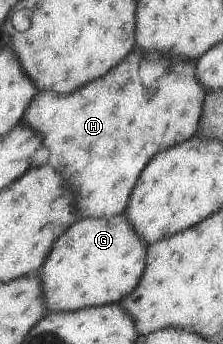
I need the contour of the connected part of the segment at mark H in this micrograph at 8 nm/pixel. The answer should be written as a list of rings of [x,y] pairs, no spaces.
[[[133,50],[133,52],[129,52],[129,54],[131,54],[131,62],[125,62],[125,60],[121,60],[121,62],[117,64],[117,66],[113,66],[113,68],[111,68],[109,72],[105,72],[105,76],[101,76],[101,78],[97,78],[97,80],[89,82],[87,86],[81,86],[81,88],[77,88],[75,92],[71,92],[71,94],[67,94],[67,96],[61,96],[61,94],[53,94],[53,92],[47,92],[47,90],[43,90],[43,92],[37,92],[37,94],[35,94],[35,98],[32,98],[31,102],[29,102],[29,106],[27,106],[27,110],[25,110],[25,114],[23,114],[23,122],[25,122],[25,124],[27,124],[29,128],[33,128],[33,130],[37,130],[37,132],[41,132],[41,134],[43,134],[43,142],[41,142],[41,150],[43,150],[43,152],[47,150],[47,152],[45,152],[45,156],[43,156],[43,164],[47,162],[49,166],[57,168],[57,170],[61,172],[61,176],[65,178],[65,182],[67,182],[67,184],[69,184],[69,186],[73,188],[73,196],[77,196],[77,212],[79,212],[79,216],[89,216],[93,218],[99,218],[99,217],[110,217],[116,215],[117,213],[123,213],[123,210],[126,209],[126,204],[129,195],[131,194],[131,191],[135,186],[137,177],[139,176],[141,169],[147,164],[147,162],[149,162],[149,158],[151,158],[151,156],[153,156],[153,154],[155,154],[157,151],[169,148],[171,145],[180,143],[181,141],[184,141],[186,138],[189,138],[191,135],[195,134],[198,127],[198,122],[201,116],[201,107],[204,101],[205,92],[204,92],[204,86],[196,79],[196,70],[194,68],[195,62],[186,61],[185,59],[179,57],[179,58],[173,58],[173,60],[179,59],[179,62],[175,62],[175,64],[173,64],[173,62],[169,62],[171,58],[165,58],[165,55],[163,55],[163,58],[157,58],[157,60],[165,60],[165,64],[163,64],[163,72],[161,72],[161,70],[155,70],[155,72],[159,72],[161,76],[159,76],[159,78],[155,78],[153,82],[149,82],[151,86],[145,86],[145,84],[143,84],[143,80],[141,80],[141,70],[139,70],[141,66],[145,68],[145,64],[147,64],[147,62],[143,62],[143,54],[145,54],[145,52],[139,52],[139,50],[135,52],[135,50]]]

